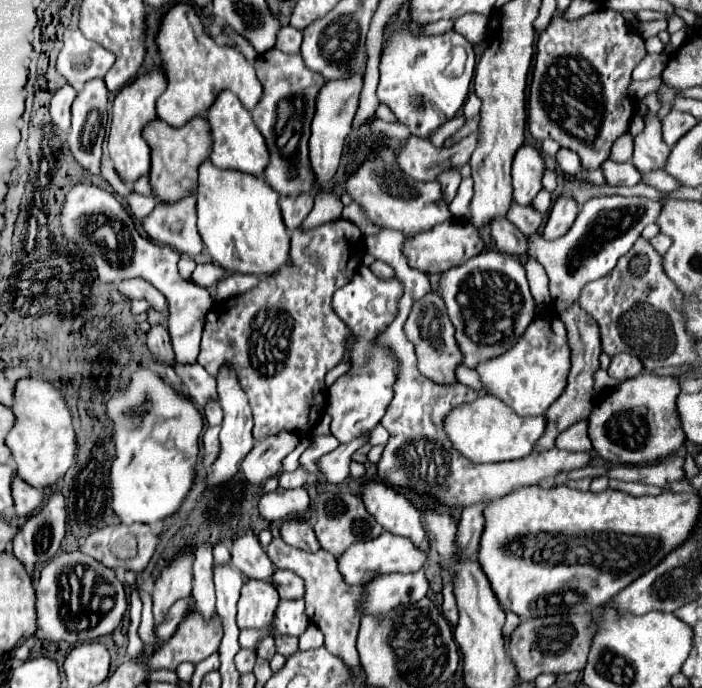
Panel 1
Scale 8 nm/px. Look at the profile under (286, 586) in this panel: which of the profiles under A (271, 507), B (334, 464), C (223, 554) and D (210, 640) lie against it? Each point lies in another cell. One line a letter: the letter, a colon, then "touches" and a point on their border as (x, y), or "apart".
A: apart
B: apart
C: apart
D: apart

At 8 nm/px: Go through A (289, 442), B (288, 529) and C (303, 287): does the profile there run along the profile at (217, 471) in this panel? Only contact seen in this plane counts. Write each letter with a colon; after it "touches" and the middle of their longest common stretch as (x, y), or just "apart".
A: touches (247, 454)
B: apart
C: touches (245, 395)

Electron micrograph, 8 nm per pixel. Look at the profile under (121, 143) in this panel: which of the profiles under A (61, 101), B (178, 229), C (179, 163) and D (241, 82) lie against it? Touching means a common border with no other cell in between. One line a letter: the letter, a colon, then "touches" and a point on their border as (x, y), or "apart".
A: apart
B: apart
C: touches (148, 145)
D: touches (162, 91)

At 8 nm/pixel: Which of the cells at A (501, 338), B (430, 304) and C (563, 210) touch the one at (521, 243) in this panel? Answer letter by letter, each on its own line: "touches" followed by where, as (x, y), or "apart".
A: touches (508, 253)
B: apart
C: apart

